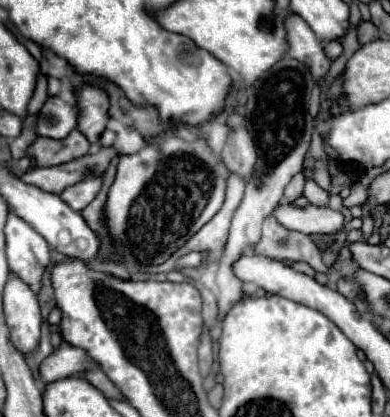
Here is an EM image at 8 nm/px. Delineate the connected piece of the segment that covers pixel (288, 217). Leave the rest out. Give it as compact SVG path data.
M280 203L272 215L276 217L276 221L282 227L286 227L290 231L300 231L306 235L314 235L314 233L332 235L332 233L342 231L346 227L340 211L320 209L314 205L296 207L290 203Z

